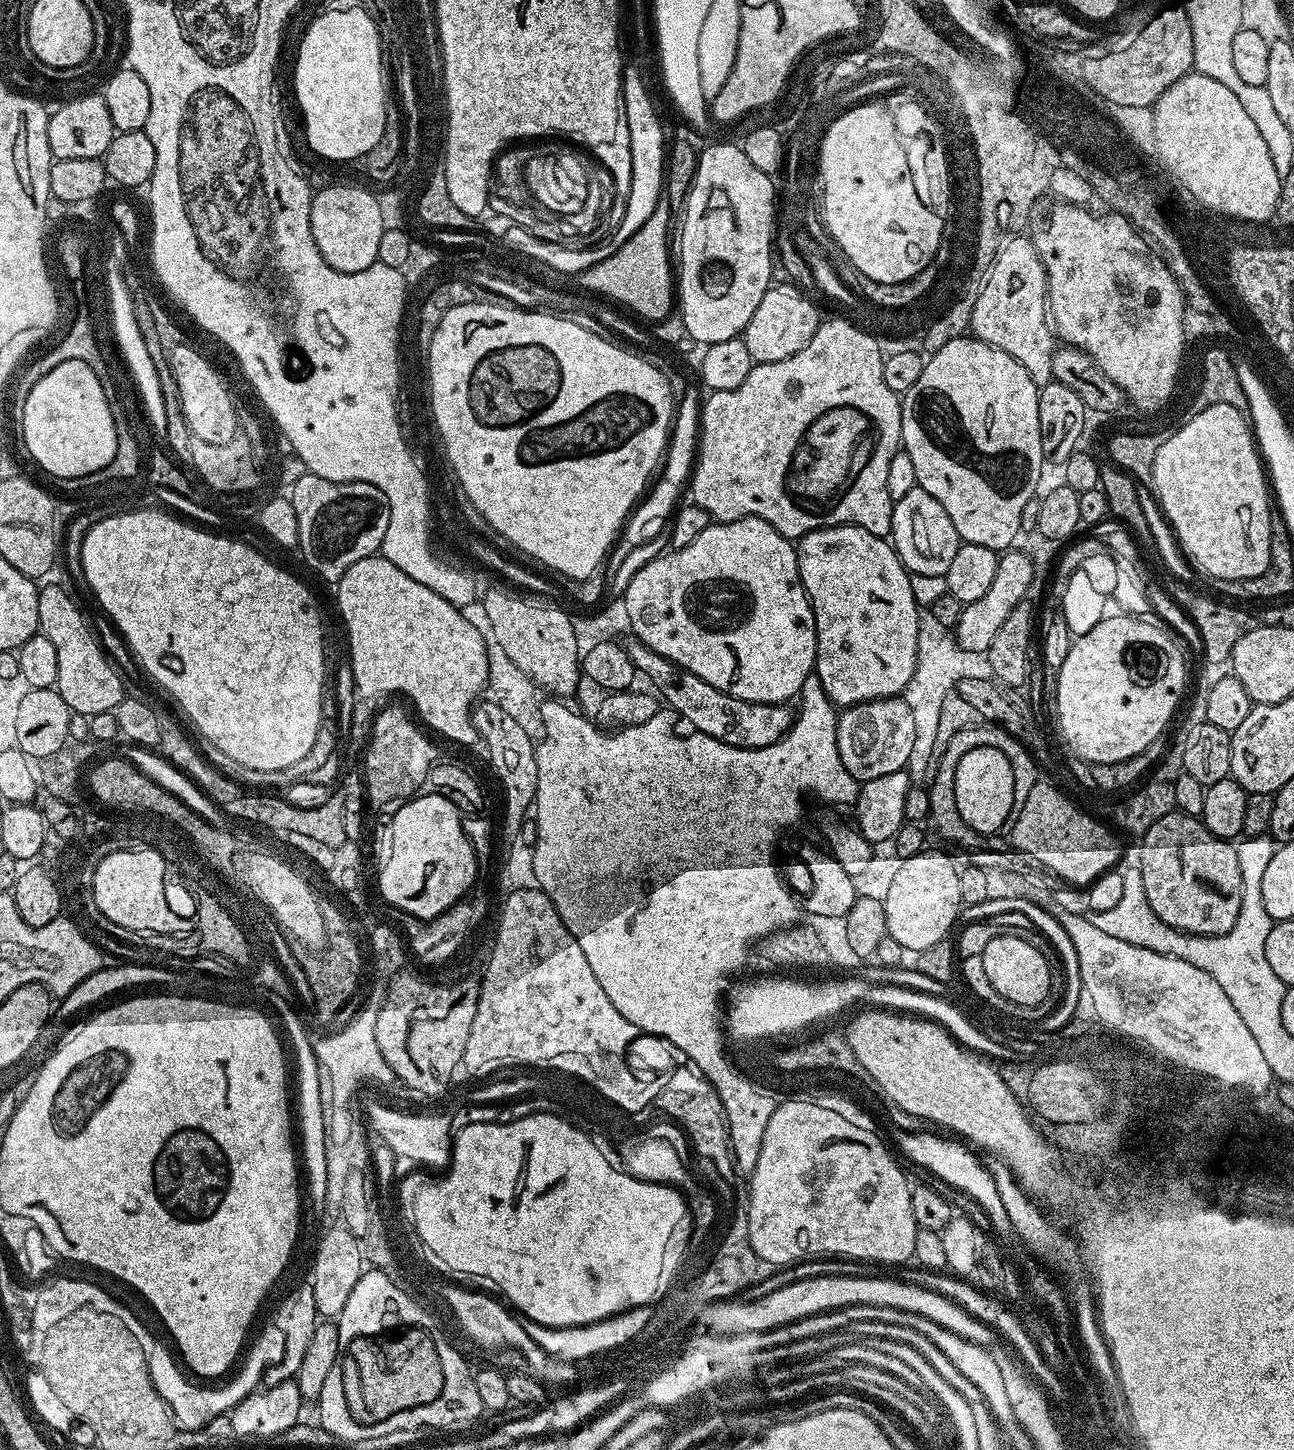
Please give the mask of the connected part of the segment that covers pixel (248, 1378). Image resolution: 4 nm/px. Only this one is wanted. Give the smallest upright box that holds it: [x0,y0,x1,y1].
[167,1324,285,1431]

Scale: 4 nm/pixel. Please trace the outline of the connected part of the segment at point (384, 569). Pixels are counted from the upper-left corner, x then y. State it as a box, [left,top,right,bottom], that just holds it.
[335,555,488,744]

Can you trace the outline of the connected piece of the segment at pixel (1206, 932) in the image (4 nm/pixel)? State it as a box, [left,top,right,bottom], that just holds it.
[1138,811,1242,936]

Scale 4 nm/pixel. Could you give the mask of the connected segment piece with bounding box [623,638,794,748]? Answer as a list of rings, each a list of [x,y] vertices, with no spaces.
[[[625,639],[623,646],[626,654],[630,654],[630,662],[634,662],[637,673],[643,679],[645,676],[653,684],[651,687],[658,693],[659,699],[675,712],[681,721],[688,720],[689,729],[739,748],[770,746],[781,740],[792,729],[794,712],[793,709],[788,709],[787,703],[759,704],[734,698],[710,686],[710,682],[702,682],[698,674],[690,674],[682,666],[670,662],[670,658],[662,658],[662,654],[654,654],[654,650],[650,650],[638,639]]]

